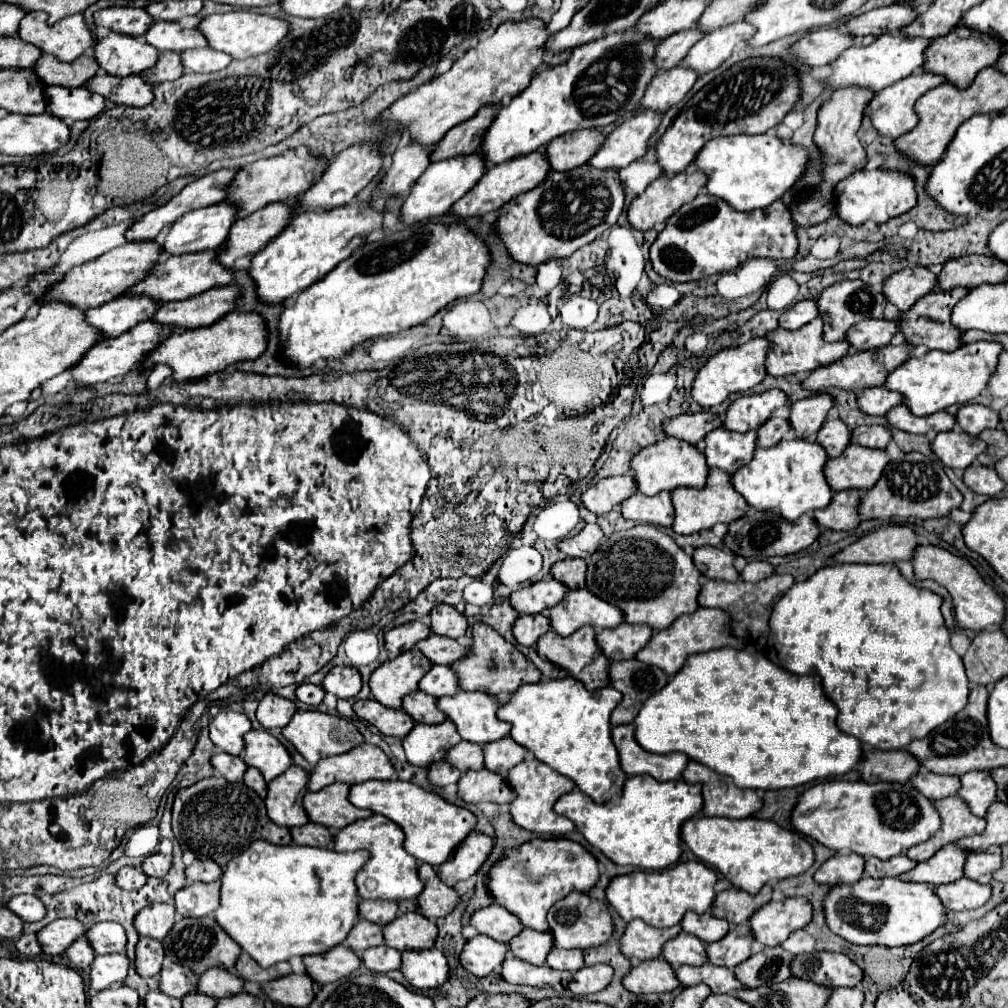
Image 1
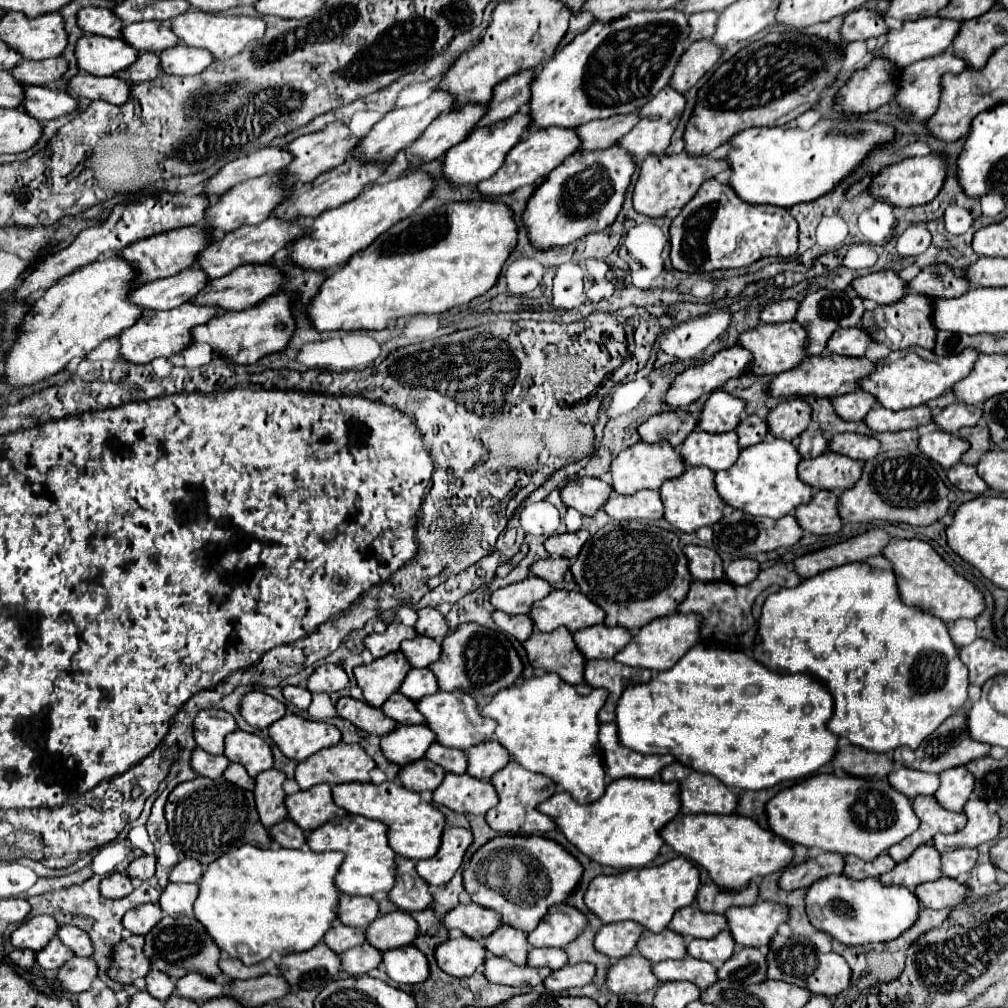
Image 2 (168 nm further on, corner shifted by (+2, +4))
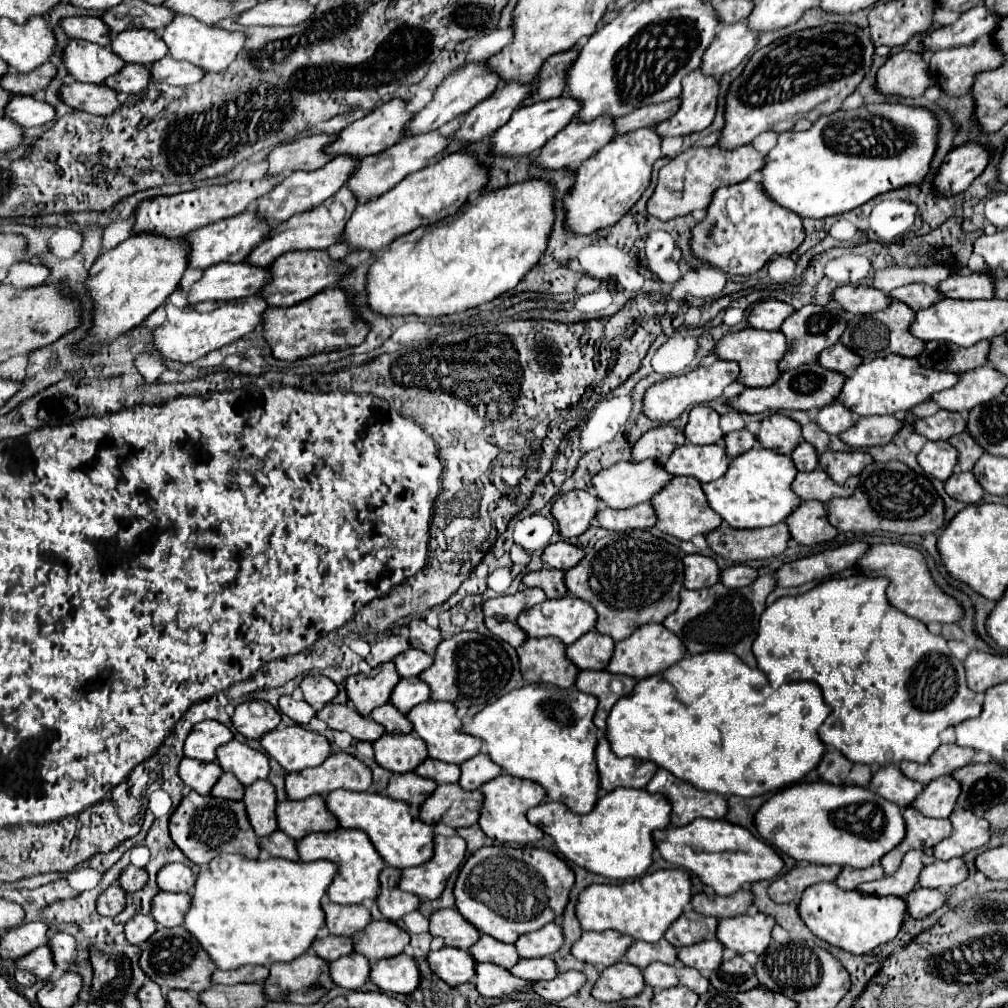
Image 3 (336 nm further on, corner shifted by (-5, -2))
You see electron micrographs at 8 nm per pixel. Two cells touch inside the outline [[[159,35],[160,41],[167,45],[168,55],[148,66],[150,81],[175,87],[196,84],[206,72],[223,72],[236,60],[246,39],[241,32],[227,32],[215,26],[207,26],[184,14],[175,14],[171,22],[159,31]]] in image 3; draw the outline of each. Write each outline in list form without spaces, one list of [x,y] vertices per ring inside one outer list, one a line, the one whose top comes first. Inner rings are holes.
[[[175,14],[171,22],[159,31],[160,41],[167,45],[168,55],[175,60],[191,62],[191,65],[203,69],[205,72],[223,72],[231,62],[236,60],[237,54],[243,49],[245,34],[241,32],[227,32],[215,26],[207,26],[193,17]]]
[[[165,55],[148,66],[148,73],[152,82],[184,87],[200,82],[206,72],[191,65],[191,62],[175,60],[171,55]]]

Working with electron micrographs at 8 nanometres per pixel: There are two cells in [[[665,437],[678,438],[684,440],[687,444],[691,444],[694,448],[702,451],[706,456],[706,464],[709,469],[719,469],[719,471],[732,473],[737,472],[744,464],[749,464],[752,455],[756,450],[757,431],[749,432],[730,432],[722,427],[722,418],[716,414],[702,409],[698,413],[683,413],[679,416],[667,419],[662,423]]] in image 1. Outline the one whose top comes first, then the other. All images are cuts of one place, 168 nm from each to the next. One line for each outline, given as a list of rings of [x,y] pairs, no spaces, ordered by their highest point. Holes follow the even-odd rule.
[[[705,409],[696,414],[683,413],[673,416],[662,423],[665,437],[684,440],[699,450],[703,449],[706,435],[719,427],[722,427],[722,418]]]
[[[724,427],[716,428],[704,439],[703,456],[709,469],[732,473],[749,464],[756,450],[757,431],[730,432]]]

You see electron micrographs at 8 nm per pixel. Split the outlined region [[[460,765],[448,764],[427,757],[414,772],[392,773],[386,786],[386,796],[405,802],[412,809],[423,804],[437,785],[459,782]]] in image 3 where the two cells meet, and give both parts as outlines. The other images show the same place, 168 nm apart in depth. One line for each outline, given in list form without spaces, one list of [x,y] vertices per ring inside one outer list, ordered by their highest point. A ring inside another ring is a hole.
[[[427,757],[419,766],[415,767],[414,773],[421,778],[435,782],[436,785],[455,784],[459,782],[460,765],[448,764]]]
[[[414,772],[392,773],[384,793],[389,798],[405,802],[412,809],[416,809],[433,794],[435,788],[435,782],[421,778]]]

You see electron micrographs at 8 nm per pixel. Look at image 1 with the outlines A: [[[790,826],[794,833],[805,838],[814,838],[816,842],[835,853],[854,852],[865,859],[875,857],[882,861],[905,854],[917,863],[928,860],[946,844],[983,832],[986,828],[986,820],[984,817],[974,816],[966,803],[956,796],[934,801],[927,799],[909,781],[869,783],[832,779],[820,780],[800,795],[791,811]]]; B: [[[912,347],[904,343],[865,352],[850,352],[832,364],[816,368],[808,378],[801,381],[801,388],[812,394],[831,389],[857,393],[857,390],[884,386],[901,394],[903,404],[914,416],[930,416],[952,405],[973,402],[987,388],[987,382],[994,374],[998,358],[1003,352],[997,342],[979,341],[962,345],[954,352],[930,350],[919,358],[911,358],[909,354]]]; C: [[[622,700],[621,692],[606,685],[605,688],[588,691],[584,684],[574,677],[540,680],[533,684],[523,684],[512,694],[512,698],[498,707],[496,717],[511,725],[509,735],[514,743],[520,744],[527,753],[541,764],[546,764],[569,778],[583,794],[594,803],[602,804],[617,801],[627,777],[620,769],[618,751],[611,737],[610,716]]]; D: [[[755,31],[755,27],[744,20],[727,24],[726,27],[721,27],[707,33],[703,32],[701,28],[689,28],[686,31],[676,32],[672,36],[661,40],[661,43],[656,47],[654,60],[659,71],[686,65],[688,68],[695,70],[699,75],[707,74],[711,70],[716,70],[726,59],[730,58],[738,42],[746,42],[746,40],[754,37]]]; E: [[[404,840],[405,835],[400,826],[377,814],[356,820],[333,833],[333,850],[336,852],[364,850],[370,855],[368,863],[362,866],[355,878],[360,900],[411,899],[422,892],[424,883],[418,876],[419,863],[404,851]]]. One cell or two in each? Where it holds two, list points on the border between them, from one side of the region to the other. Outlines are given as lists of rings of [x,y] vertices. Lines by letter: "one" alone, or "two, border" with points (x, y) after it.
A: two, border (933, 801), (933, 806), (939, 815), (940, 826), (929, 838), (916, 843), (905, 853)
B: two, border (908, 356), (885, 378), (883, 385)
C: one
D: two, border (705, 33), (686, 53), (681, 61), (682, 64)
E: one

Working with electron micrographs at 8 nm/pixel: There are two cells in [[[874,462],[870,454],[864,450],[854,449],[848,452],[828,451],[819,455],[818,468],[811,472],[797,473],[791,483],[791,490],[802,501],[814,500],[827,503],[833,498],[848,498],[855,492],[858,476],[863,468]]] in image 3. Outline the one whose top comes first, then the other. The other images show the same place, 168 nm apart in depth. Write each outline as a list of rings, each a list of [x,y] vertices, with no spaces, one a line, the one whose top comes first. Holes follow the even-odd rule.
[[[864,450],[828,451],[819,455],[818,469],[828,474],[836,484],[842,485],[849,478],[858,477],[863,468],[872,462],[872,457]]]
[[[815,468],[811,472],[797,473],[791,483],[791,490],[802,501],[814,500],[827,503],[833,498],[848,498],[855,492],[858,477],[851,477],[844,484],[836,484],[823,470]]]

